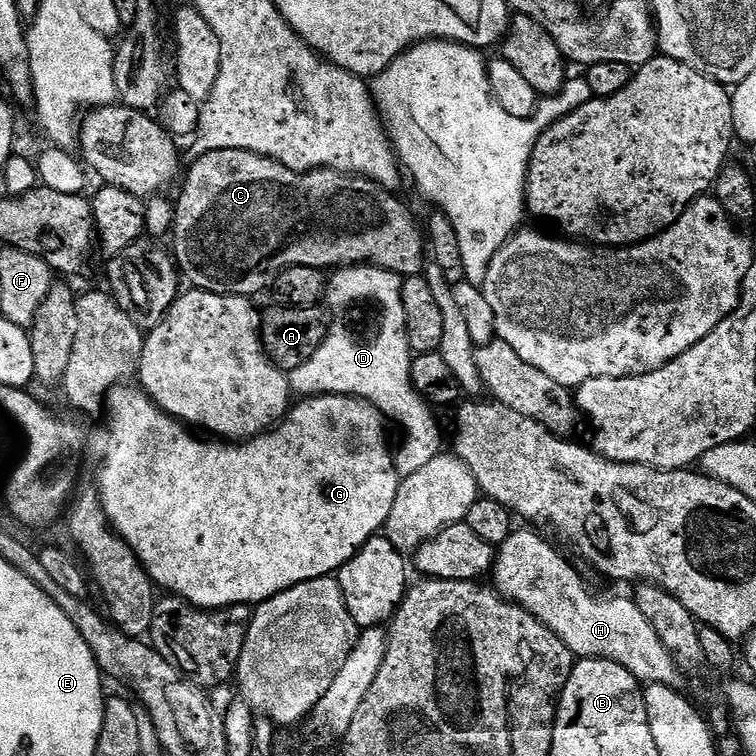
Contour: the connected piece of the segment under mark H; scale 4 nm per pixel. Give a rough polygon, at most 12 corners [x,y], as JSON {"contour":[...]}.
{"contour":[[514,530],[490,573],[573,657],[641,685],[680,667],[635,599],[595,596],[538,533]]}

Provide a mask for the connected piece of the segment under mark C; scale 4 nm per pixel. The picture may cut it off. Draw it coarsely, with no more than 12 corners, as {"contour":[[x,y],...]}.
{"contour":[[214,150],[171,247],[193,289],[255,297],[290,266],[426,268],[395,191]]}

